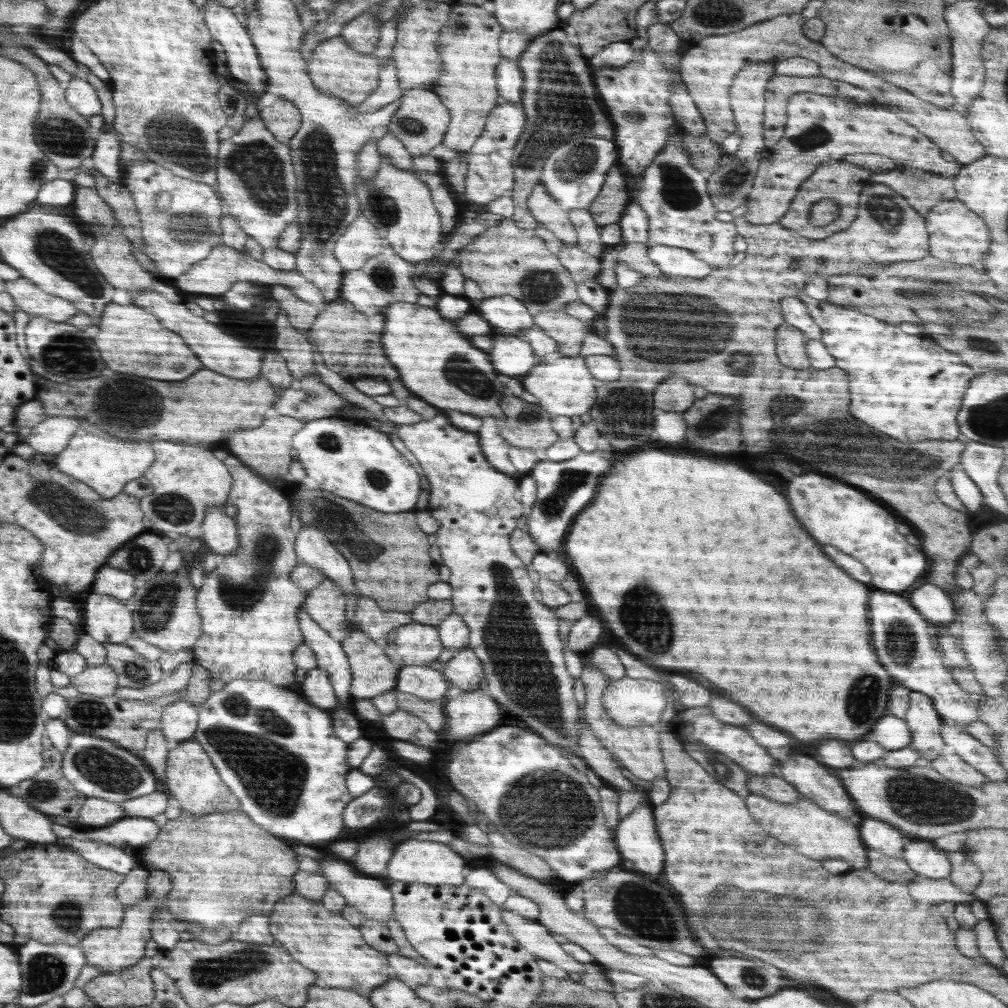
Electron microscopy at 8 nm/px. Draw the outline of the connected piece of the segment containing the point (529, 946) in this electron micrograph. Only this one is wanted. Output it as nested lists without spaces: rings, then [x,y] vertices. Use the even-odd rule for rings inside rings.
[[[502,909],[501,921],[507,926],[507,933],[534,957],[548,959],[569,973],[576,972],[581,976],[584,972],[584,963],[570,958],[552,934],[547,932],[546,927],[537,920],[533,921],[521,917],[518,913]]]

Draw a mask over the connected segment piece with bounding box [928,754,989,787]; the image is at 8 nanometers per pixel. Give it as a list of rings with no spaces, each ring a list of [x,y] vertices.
[[[940,754],[938,758],[935,758],[928,765],[947,779],[966,786],[981,787],[989,781],[987,776],[964,762],[957,754],[947,756]]]

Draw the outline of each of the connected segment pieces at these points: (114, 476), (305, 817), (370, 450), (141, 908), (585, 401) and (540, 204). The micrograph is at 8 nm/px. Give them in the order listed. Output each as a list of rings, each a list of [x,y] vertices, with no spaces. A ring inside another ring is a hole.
[[[82,429],[72,436],[69,445],[62,452],[51,459],[51,463],[62,474],[86,483],[104,498],[114,498],[122,492],[125,484],[146,474],[155,460],[153,446],[148,441],[132,441],[108,434],[90,434],[90,431]]]
[[[239,678],[225,684],[221,690],[211,692],[208,698],[197,707],[197,729],[193,738],[196,739],[208,753],[213,765],[217,768],[218,774],[222,782],[232,791],[236,796],[240,807],[238,810],[248,814],[252,818],[252,822],[256,822],[258,826],[262,826],[264,830],[268,830],[274,836],[280,838],[288,838],[288,842],[294,844],[309,845],[312,842],[333,842],[342,832],[344,828],[344,820],[342,820],[342,813],[346,804],[352,800],[348,788],[346,788],[346,774],[348,774],[348,762],[346,762],[346,754],[348,754],[348,744],[342,742],[340,738],[334,734],[332,728],[332,719],[330,710],[322,710],[316,708],[312,703],[304,698],[303,694],[296,693],[288,687],[279,687],[267,680],[244,680]]]
[[[330,416],[305,421],[305,425],[293,436],[293,447],[298,452],[298,461],[306,474],[314,479],[320,489],[327,490],[348,500],[368,506],[378,513],[400,513],[415,511],[421,493],[421,478],[391,443],[388,434],[376,431],[357,416]]]
[[[146,864],[145,867],[147,870],[154,870],[154,872],[148,872],[147,897],[135,905],[126,907],[126,916],[124,916],[120,926],[98,929],[95,932],[88,933],[79,943],[86,955],[88,964],[94,965],[103,973],[123,971],[145,958],[146,944],[151,939],[151,912],[164,902],[167,893],[172,888],[172,881],[170,881],[172,877],[168,873],[164,873],[162,869],[156,869],[151,864]]]
[[[580,356],[576,358],[558,358],[552,364],[540,364],[530,370],[530,374],[524,378],[524,390],[534,395],[546,412],[552,416],[580,416],[590,410],[590,406],[596,400],[596,386],[592,374],[588,374],[588,368]]]
[[[536,186],[527,204],[532,216],[538,222],[546,224],[548,230],[552,230],[556,238],[567,243],[577,242],[577,232],[569,219],[569,211],[546,192],[545,186]]]

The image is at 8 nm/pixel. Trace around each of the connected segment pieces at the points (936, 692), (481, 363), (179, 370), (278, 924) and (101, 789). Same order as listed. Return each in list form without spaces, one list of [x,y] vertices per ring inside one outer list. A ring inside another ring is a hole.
[[[876,590],[876,592],[870,594],[870,626],[872,626],[872,644],[876,648],[878,660],[882,662],[882,666],[889,672],[895,684],[900,682],[902,686],[909,688],[911,691],[929,696],[933,700],[934,708],[939,716],[953,721],[958,726],[966,728],[970,723],[979,721],[977,711],[979,700],[972,698],[958,686],[955,680],[952,680],[952,670],[948,670],[948,667],[944,664],[945,660],[937,642],[932,644],[935,626],[929,618],[925,618],[914,606],[910,606],[910,602],[906,598],[902,598],[898,594],[892,594],[892,592]]]
[[[398,302],[386,308],[386,322],[382,332],[382,346],[386,358],[396,366],[404,386],[422,400],[438,406],[460,410],[476,416],[504,418],[500,410],[504,384],[498,380],[488,354],[474,348],[466,338],[454,330],[452,322],[444,320],[436,310]]]
[[[111,303],[103,310],[97,324],[100,332],[95,338],[96,349],[103,362],[116,372],[130,372],[156,380],[184,380],[202,368],[194,352],[182,342],[182,338],[162,328],[157,318],[144,307],[135,304]]]
[[[294,892],[276,902],[269,916],[274,940],[280,942],[292,958],[316,973],[316,986],[353,990],[369,996],[373,988],[393,976],[388,955],[374,950],[363,939],[359,924],[365,916],[353,906],[346,904],[340,912],[332,912],[321,901]]]
[[[72,733],[61,764],[63,775],[78,792],[87,797],[121,803],[146,796],[162,788],[140,754],[131,753],[108,739],[96,735]]]

